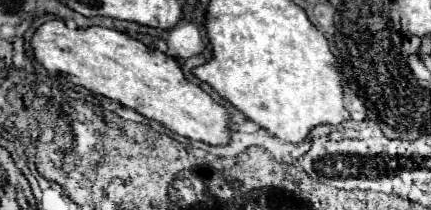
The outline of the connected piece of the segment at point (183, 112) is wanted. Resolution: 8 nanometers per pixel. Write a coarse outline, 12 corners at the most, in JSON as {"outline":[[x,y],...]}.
{"outline":[[34,31],[54,77],[182,137],[228,143],[228,111],[126,33]]}

